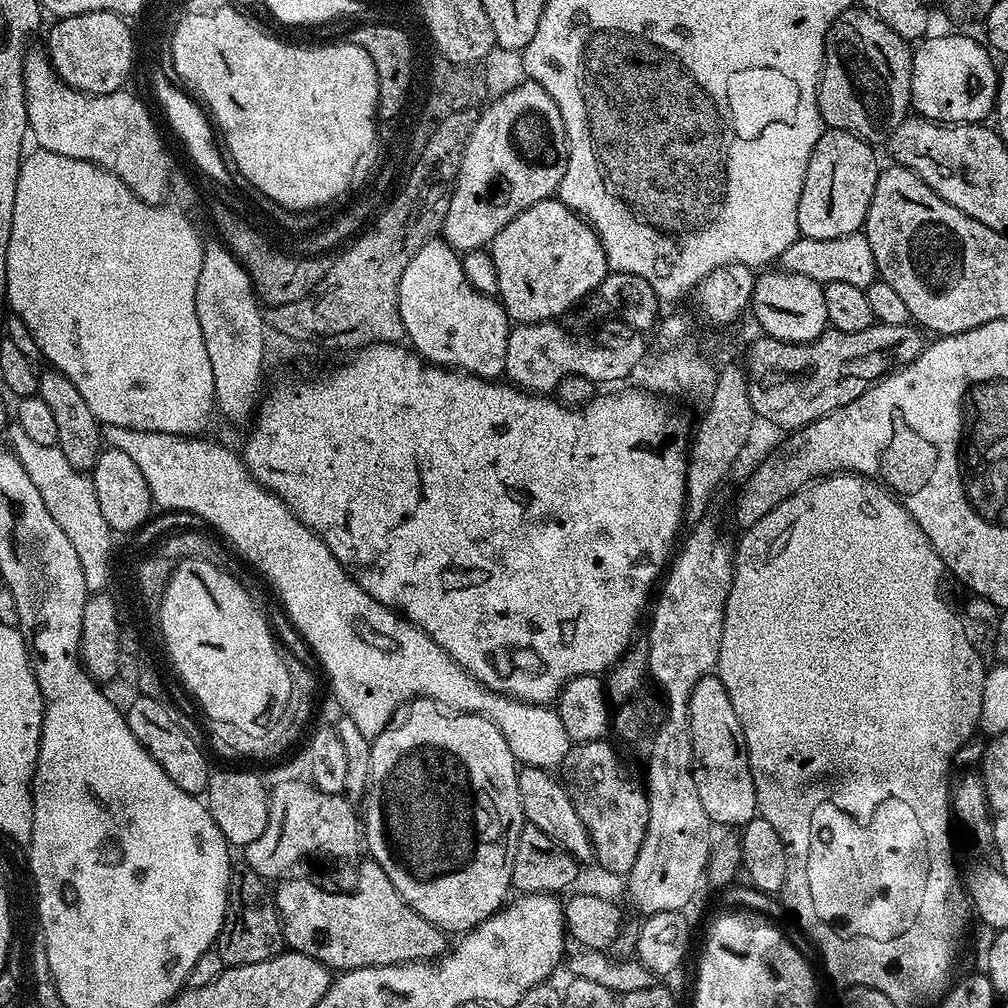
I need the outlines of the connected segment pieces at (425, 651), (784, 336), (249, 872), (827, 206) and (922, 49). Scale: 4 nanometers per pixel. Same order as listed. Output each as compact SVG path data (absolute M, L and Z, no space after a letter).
M113 424L107 425L102 432L102 440L107 447L130 454L138 470L142 470L142 478L146 478L152 503L157 509L169 508L172 512L189 512L190 515L205 520L209 529L217 528L250 563L260 567L261 574L272 583L273 590L280 595L293 626L316 651L316 656L332 683L332 692L336 695L337 702L344 707L343 715L350 717L354 726L362 730L362 734L375 738L379 732L389 727L390 721L397 715L396 707L399 704L404 706L417 698L427 698L435 700L453 713L469 712L471 716L481 716L494 722L502 738L506 738L510 754L523 767L559 769L568 753L570 741L566 726L562 726L562 718L558 718L555 707L526 704L510 696L501 696L485 684L479 684L422 629L360 589L346 569L334 558L334 554L330 554L319 536L311 532L273 492L266 491L249 474L248 467L237 453L235 456L230 449L223 448L220 444L211 444L204 439L175 436L165 432L130 430Z
M764 270L757 275L750 305L751 315L756 315L756 320L764 331L761 333L774 340L795 344L818 339L829 327L824 285L814 278L806 278L806 274L783 270L768 271L772 270Z
M240 862L233 867L228 883L226 914L214 947L218 954L222 954L225 966L257 964L277 956L285 947L284 929L273 893L264 877L259 876L249 864Z
M828 128L821 131L806 166L806 178L798 202L801 237L825 240L863 229L878 175L876 156L872 152L875 152L873 145L846 130Z
M932 34L915 45L912 54L911 107L919 115L938 124L978 124L993 115L998 64L992 61L993 53L981 44L972 36Z

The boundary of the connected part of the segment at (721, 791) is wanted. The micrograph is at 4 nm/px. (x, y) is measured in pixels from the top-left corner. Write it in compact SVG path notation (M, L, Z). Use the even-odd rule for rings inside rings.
M709 674L703 676L694 686L688 703L690 718L690 734L692 735L692 773L698 786L698 798L702 798L702 806L706 806L706 814L713 825L736 824L743 826L757 819L756 791L750 774L750 762L746 750L746 738L742 734L742 722L738 722L738 714L734 714L734 706L730 706L730 694L726 694L726 686L722 686L719 676Z

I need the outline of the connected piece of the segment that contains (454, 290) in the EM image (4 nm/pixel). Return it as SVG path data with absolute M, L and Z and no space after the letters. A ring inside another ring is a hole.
M433 238L419 245L412 257L407 257L404 273L398 290L400 321L404 324L404 336L417 356L430 364L447 366L461 372L471 372L474 376L500 378L506 366L506 342L510 331L508 314L496 296L487 296L466 280L460 265L461 257L455 248L444 243L443 239Z

